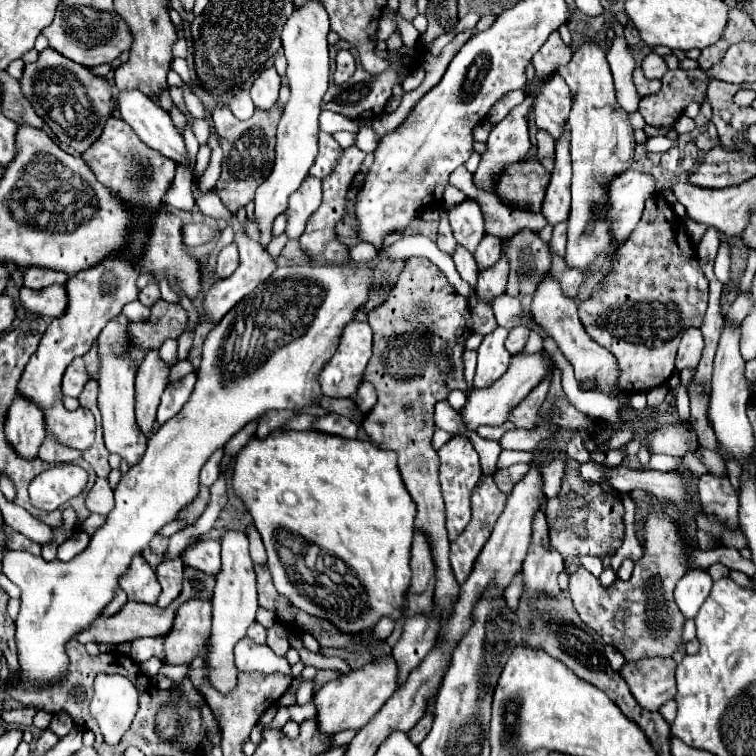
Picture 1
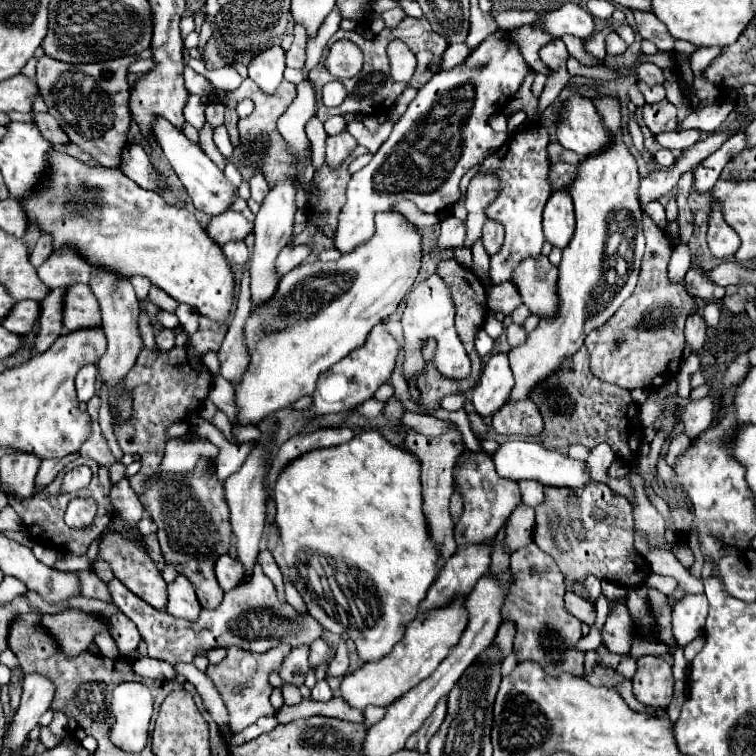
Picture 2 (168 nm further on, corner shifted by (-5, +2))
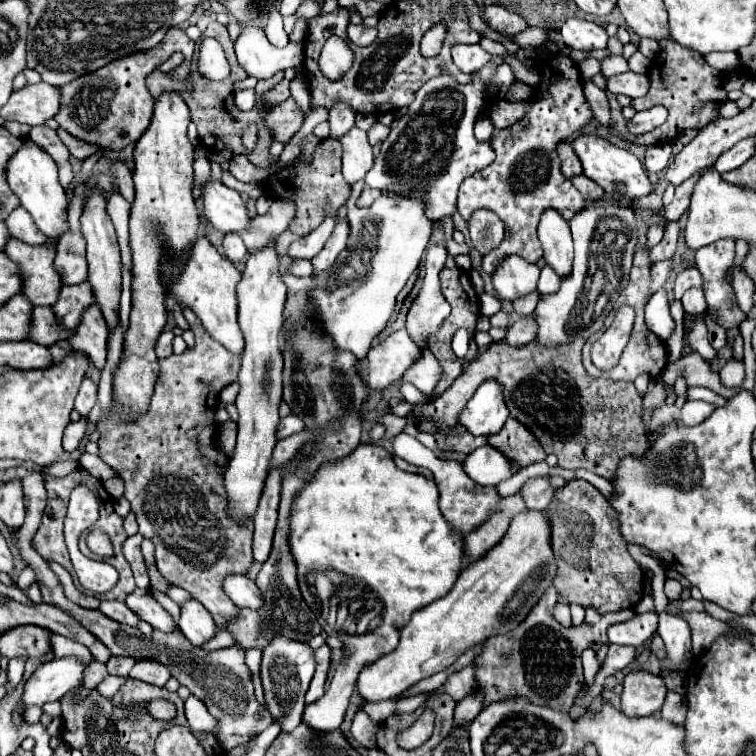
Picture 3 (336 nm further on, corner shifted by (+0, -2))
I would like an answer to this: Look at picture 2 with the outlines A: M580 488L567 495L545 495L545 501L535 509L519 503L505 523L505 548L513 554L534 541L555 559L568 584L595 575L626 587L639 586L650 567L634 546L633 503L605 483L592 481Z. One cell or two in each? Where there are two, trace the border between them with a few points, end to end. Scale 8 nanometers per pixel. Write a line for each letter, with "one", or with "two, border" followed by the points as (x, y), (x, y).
A: two, border (534, 509), (533, 525), (533, 540)

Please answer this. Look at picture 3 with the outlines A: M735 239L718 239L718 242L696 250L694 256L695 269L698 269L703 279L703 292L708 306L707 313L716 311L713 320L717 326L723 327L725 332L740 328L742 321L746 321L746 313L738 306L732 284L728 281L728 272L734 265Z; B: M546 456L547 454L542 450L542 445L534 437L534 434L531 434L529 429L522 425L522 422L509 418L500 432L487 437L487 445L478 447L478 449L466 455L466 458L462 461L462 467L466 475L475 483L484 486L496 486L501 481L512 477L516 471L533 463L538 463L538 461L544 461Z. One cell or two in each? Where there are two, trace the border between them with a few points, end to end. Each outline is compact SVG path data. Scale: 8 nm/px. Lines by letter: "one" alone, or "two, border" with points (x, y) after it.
A: one
B: two, border (487, 444), (489, 443), (499, 450), (516, 470)

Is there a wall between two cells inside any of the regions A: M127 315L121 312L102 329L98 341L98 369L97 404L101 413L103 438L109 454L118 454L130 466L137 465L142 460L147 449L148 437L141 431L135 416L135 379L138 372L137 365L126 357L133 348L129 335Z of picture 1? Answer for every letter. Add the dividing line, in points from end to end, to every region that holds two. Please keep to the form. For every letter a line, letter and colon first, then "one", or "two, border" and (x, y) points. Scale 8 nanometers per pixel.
A: one

